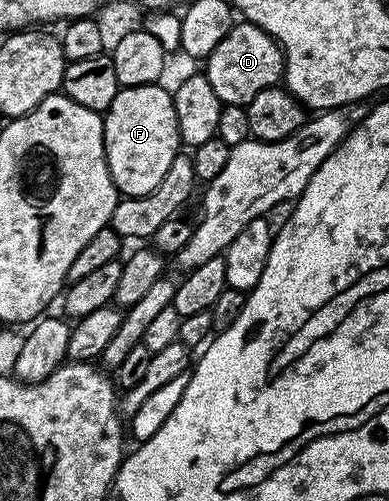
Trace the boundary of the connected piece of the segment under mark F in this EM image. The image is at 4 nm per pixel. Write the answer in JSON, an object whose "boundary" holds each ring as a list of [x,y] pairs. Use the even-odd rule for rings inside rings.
{"boundary":[[[163,84],[139,85],[121,88],[114,103],[103,114],[104,150],[108,170],[117,190],[126,197],[141,197],[158,183],[162,175],[170,171],[176,154],[181,152],[182,142],[178,131],[178,115],[174,111],[172,93],[163,89]]]}

